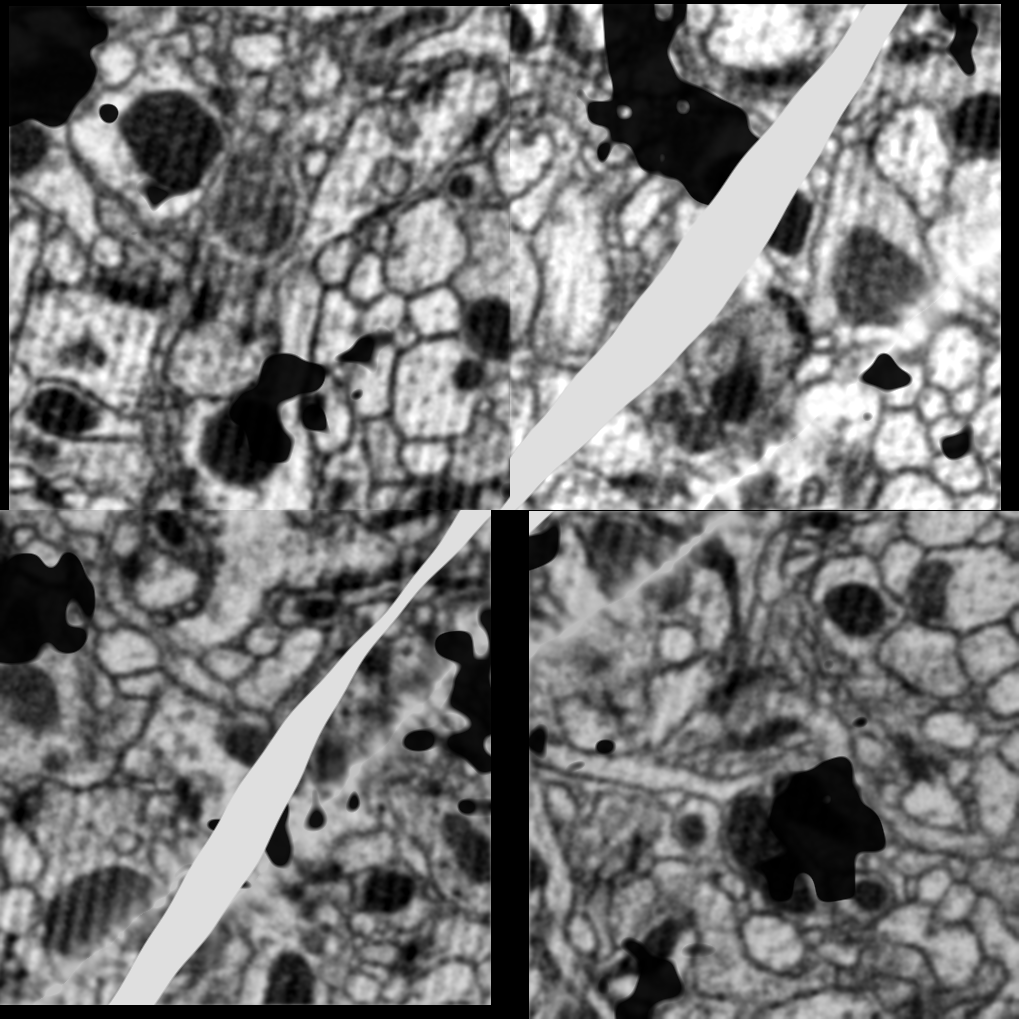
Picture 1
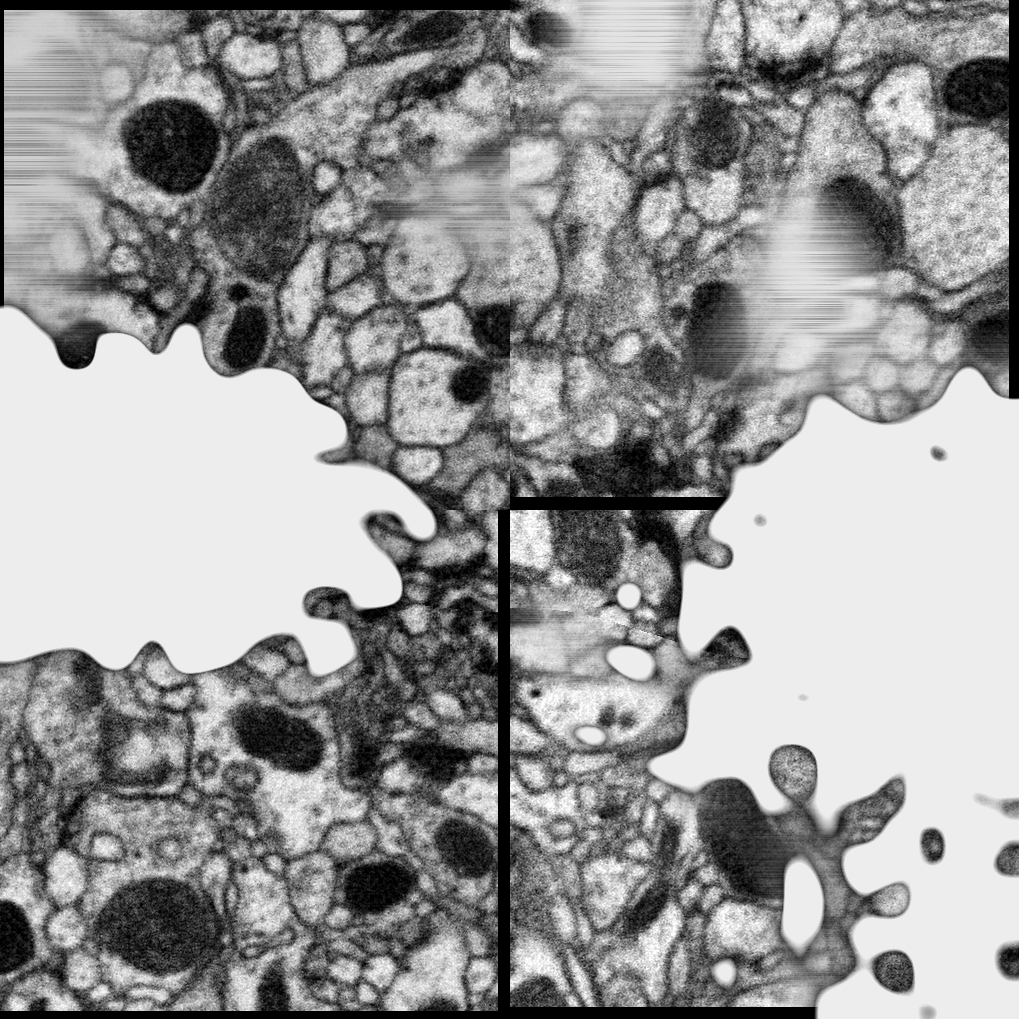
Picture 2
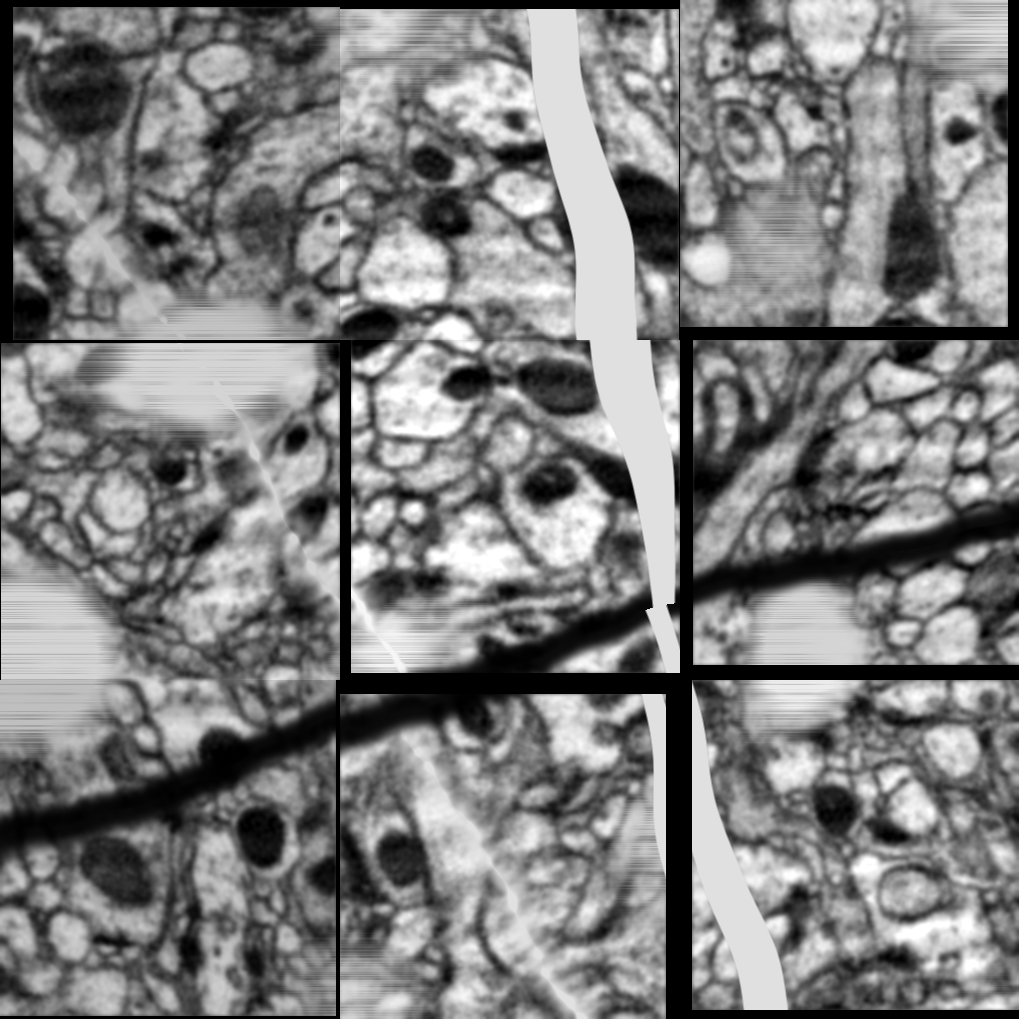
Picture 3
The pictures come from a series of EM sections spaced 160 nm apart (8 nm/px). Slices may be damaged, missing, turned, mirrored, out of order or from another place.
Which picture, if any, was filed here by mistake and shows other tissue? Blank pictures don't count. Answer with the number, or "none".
none

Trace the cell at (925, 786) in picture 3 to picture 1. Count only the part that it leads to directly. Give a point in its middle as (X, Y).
(955, 951)

